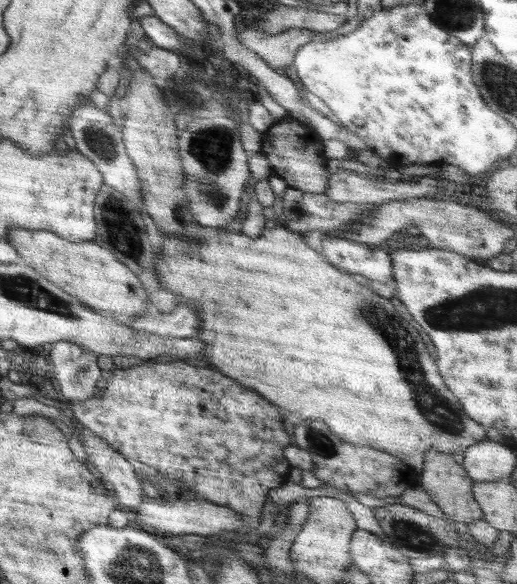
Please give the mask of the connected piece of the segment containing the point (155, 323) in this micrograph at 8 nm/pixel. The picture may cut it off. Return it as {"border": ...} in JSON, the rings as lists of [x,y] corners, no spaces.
{"border":[[[149,301],[142,315],[128,321],[136,334],[154,334],[161,340],[194,336],[194,332],[198,332],[198,324],[200,320],[192,314],[190,306],[178,306],[176,310],[166,313]]]}

